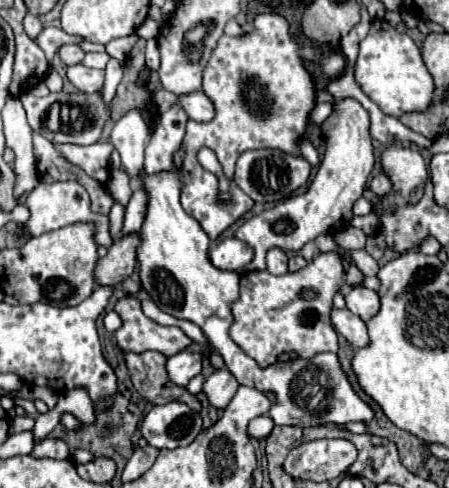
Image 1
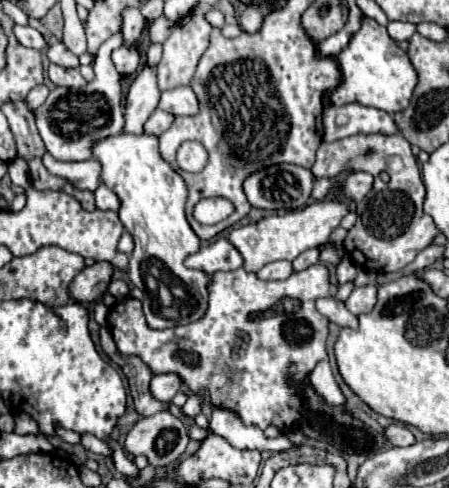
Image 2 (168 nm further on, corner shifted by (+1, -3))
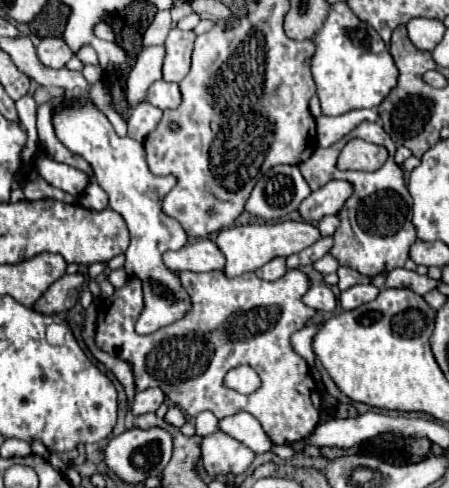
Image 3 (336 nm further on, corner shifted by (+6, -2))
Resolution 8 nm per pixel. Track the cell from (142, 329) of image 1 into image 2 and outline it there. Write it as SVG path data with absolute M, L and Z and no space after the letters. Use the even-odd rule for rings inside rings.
M318 263L300 273L292 273L284 281L262 281L256 277L256 273L248 273L242 267L226 273L218 271L212 275L208 291L208 313L202 319L188 323L186 327L172 329L150 329L138 299L126 299L122 303L116 303L110 309L108 327L112 331L118 351L122 355L138 355L154 373L178 373L196 393L208 393L208 401L212 407L226 407L238 413L246 425L258 425L260 429L266 429L272 423L284 433L296 429L300 421L302 403L300 397L296 397L296 389L286 383L284 375L288 369L310 373L320 359L328 359L328 319L322 317L316 309L316 299L332 295L328 267Z

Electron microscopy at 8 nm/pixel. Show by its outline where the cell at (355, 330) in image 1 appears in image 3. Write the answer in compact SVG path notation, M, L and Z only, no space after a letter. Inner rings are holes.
M313 284L313 286L309 286L309 290L303 296L303 302L309 308L315 308L319 312L331 312L337 306L337 300L335 300L333 292L325 284Z

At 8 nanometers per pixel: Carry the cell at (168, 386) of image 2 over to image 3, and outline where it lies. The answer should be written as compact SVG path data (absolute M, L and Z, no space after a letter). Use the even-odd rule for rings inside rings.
M147 388L147 390L135 394L131 412L133 412L133 416L155 412L163 404L163 400L165 400L165 396L163 396L163 392L159 388Z

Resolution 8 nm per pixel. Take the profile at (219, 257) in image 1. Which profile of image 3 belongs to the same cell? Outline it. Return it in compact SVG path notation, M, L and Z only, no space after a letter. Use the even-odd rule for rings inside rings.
M203 238L193 244L189 244L188 241L181 250L165 252L163 262L173 272L181 272L181 270L213 272L213 270L223 270L225 256L221 254L221 250L215 246L213 240Z

